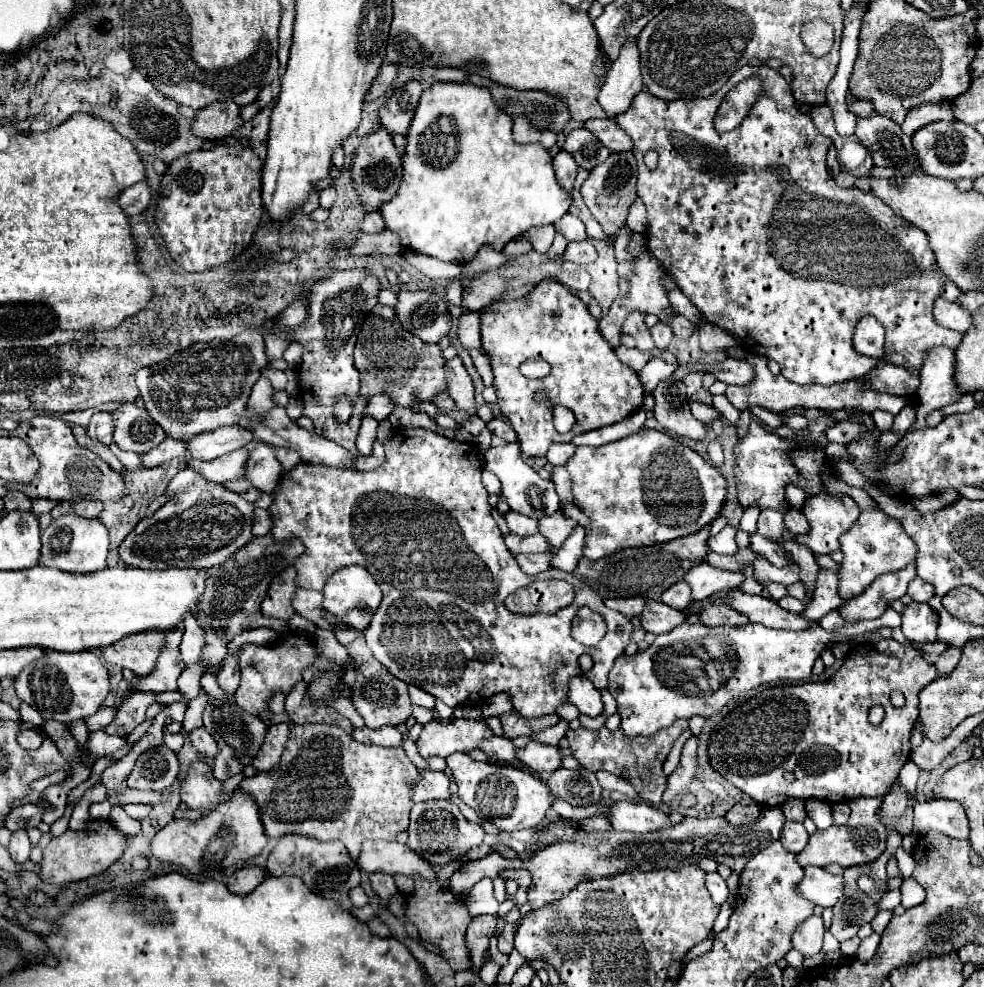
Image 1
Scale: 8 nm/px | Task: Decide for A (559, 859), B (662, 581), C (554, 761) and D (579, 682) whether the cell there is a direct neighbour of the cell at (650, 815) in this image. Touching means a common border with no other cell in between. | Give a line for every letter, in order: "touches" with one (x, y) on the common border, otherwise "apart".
A: touches (641, 833)
B: apart
C: apart
D: apart

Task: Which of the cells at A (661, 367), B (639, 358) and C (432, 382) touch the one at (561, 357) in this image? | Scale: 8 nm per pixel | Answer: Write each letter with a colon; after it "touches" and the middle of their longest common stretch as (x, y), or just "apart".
A: touches (642, 384)
B: touches (624, 363)
C: apart

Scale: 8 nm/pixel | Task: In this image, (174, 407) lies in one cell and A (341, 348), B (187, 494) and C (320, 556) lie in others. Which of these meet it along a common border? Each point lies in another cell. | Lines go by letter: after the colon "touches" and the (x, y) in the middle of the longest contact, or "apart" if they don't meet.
A: touches (338, 445)
B: apart
C: touches (326, 465)

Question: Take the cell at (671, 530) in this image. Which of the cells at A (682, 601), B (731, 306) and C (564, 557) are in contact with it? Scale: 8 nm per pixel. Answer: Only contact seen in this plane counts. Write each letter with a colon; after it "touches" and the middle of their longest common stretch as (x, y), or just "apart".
A: apart
B: apart
C: touches (583, 545)

